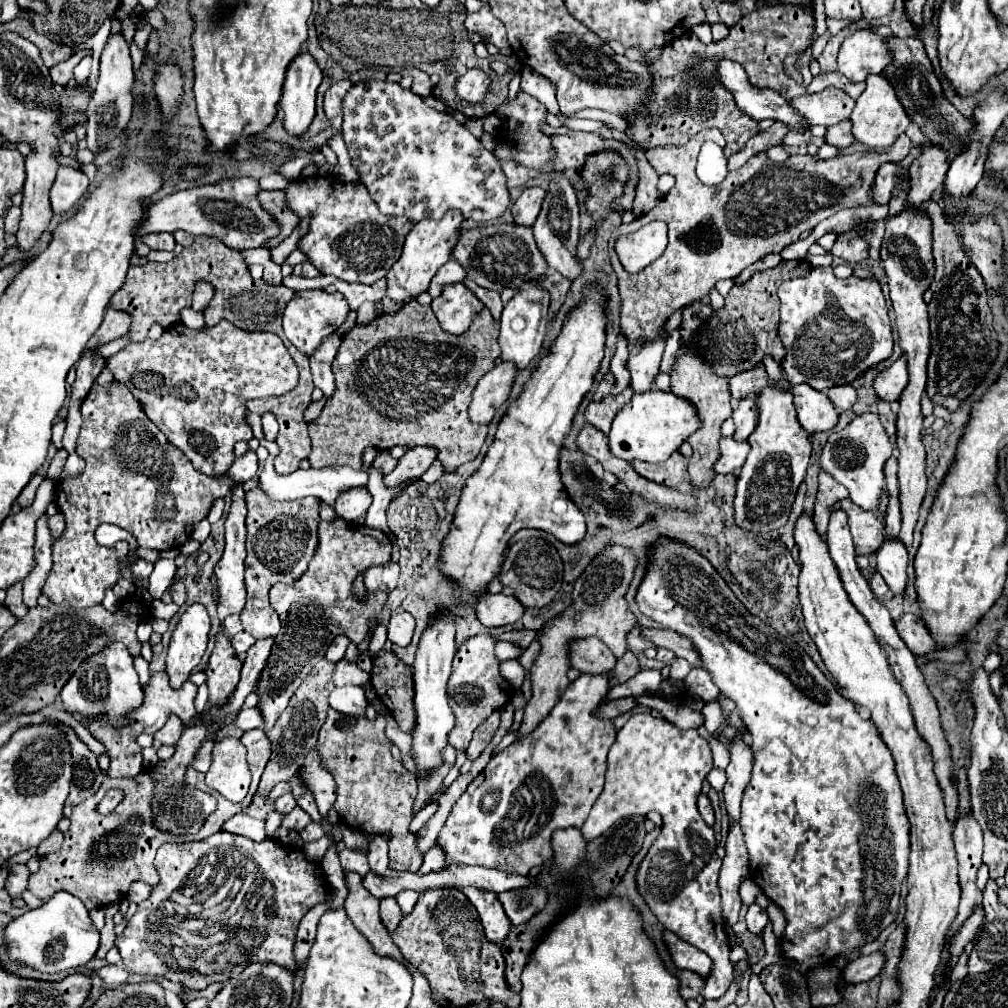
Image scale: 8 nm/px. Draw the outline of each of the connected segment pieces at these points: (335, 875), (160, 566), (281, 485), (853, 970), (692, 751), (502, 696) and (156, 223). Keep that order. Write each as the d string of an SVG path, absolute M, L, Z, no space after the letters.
M333 841L333 845L325 853L325 857L321 861L321 869L323 869L325 879L335 887L335 893L337 893L335 895L335 907L337 907L337 905L341 905L345 901L349 891L345 887L345 873L343 873L341 865L339 865L339 855L335 851L335 841Z
M157 559L155 561L155 569L149 577L149 587L147 587L147 591L151 593L153 599L161 599L163 591L169 587L171 579L175 577L175 571L177 571L177 567L175 567L173 559Z
M248 411L246 420L252 428L254 437L260 439L260 444L269 449L269 457L267 457L267 461L265 461L267 467L265 467L265 469L261 471L261 475L259 475L259 487L261 487L271 499L275 499L275 501L293 501L293 499L303 499L303 497L313 495L313 497L321 497L321 501L325 501L327 505L333 507L333 505L335 505L335 499L337 499L337 495L339 495L341 491L347 491L347 489L353 489L353 487L365 487L365 485L367 485L367 479L369 479L367 469L353 469L353 467L347 467L347 465L343 465L343 467L325 467L325 469L307 469L307 471L297 469L295 473L291 473L291 475L287 475L287 477L275 473L275 469L273 469L273 459L275 459L275 455L279 453L279 447L277 447L276 442L269 442L265 439L260 415Z
M875 951L875 953L871 953L871 955L863 955L863 957L859 957L857 961L853 961L853 963L843 971L843 977L845 977L845 981L849 981L849 983L869 981L869 979L873 979L875 975L881 973L883 963L885 963L885 955L883 955L881 951Z
M635 713L631 719L623 725L621 731L617 731L617 739L611 747L609 759L607 759L607 775L605 775L605 789L599 795L599 801L595 801L581 833L587 837L587 841L599 837L605 833L617 819L629 817L629 815L645 815L651 809L659 811L663 817L661 833L649 847L647 855L639 863L639 869L635 873L635 885L639 895L645 899L657 921L673 931L679 939L687 941L689 945L697 947L699 951L707 953L713 959L711 973L705 979L705 985L701 989L703 999L719 999L725 995L729 983L731 983L731 971L733 963L729 961L731 953L731 943L727 939L727 923L721 915L721 897L719 897L719 869L721 869L721 859L715 853L717 841L713 835L713 829L705 825L697 811L697 797L701 793L701 785L707 777L707 773L713 769L713 757L711 757L711 747L705 737L701 737L695 729L681 731L667 719L655 719L653 715L647 713Z
M479 633L471 639L467 639L455 655L453 661L453 673L449 679L449 701L451 709L455 709L455 729L451 731L449 745L455 751L465 751L473 731L497 709L501 709L511 699L511 685L505 681L505 677L499 673L499 659L495 657L495 643L497 639L489 633Z
M249 177L177 191L173 195L167 195L159 203L153 203L147 209L147 219L139 227L139 235L153 231L175 233L177 229L183 229L191 235L215 237L235 251L263 247L267 239L279 235L281 227L277 219L261 207L261 203L257 201L257 193L259 193L259 183Z

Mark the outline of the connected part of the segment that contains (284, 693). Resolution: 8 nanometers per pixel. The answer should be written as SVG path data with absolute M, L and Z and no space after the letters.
M345 521L319 523L319 549L307 569L307 573L295 585L275 585L269 593L273 609L281 617L281 633L275 637L267 669L259 679L259 709L265 717L265 729L277 721L279 713L287 707L291 693L301 685L303 677L323 659L329 643L337 635L349 637L353 643L361 643L367 637L367 623L379 615L387 601L383 591L367 591L365 599L359 601L351 591L353 581L371 565L383 565L391 559L391 541L383 531L365 525L347 525Z

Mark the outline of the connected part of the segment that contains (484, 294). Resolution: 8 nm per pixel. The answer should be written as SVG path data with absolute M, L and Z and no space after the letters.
M465 279L463 283L481 299L481 303L483 303L485 307L489 307L489 311L491 311L491 315L493 315L493 321L499 323L501 311L503 311L503 303L501 303L499 293L497 293L497 291L489 291L489 289L483 289L483 287L475 285L471 279Z

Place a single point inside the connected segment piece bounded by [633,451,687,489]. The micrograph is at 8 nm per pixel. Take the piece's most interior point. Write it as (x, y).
(671, 473)

